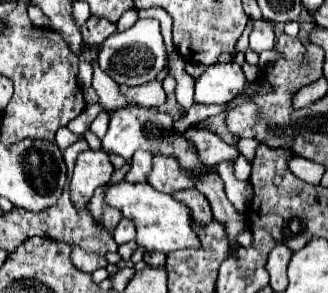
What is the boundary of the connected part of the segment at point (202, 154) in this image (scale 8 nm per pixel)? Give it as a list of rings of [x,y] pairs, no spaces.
[[[189,128],[185,132],[185,140],[195,146],[195,152],[203,164],[219,164],[221,160],[231,160],[231,158],[235,160],[239,156],[235,146],[225,144],[219,136],[215,136],[209,130]]]

